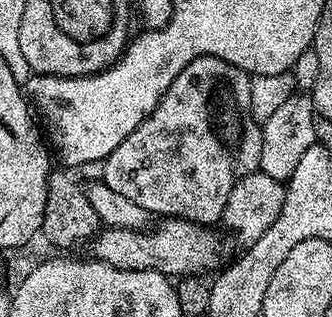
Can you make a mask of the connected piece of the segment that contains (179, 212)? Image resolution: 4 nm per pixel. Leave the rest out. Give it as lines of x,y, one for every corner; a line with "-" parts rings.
210,54
192,60
172,80
157,108
104,159
100,166
101,181
113,192
146,209
150,216
162,214
199,224
217,223
240,175
255,173
262,165
262,128
252,112
250,80
246,71

